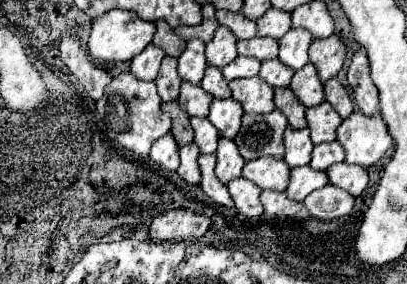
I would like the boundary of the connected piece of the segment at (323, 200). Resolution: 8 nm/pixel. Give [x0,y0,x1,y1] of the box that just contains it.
[303,184,355,220]

